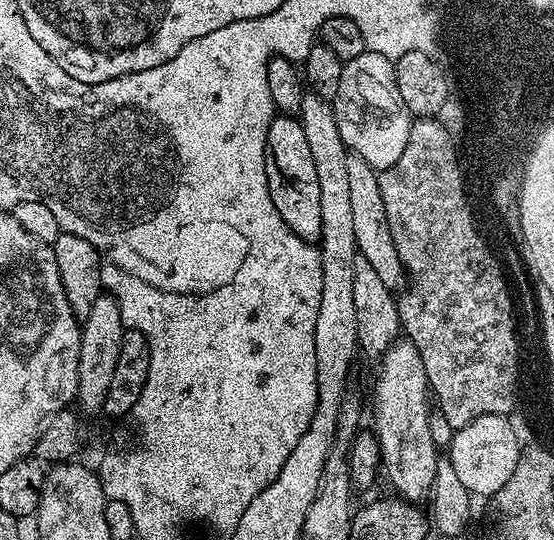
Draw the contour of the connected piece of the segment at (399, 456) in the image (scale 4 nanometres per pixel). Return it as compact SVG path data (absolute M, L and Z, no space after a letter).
M398 338L393 342L384 355L379 357L378 364L380 364L380 373L376 376L376 390L372 394L372 410L376 414L376 425L374 431L376 434L376 441L380 443L380 463L382 465L383 475L388 475L388 480L397 488L399 495L409 502L420 502L420 499L427 497L432 490L432 483L435 480L435 466L438 459L438 452L436 452L436 440L432 437L432 416L428 413L428 404L430 408L430 389L428 387L428 379L426 378L426 366L422 366L422 358L418 354L418 350L414 346L414 342L407 338Z

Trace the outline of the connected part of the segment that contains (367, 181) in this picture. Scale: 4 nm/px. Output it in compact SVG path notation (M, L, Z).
M349 155L346 167L350 182L356 249L363 260L374 266L374 274L378 274L378 278L387 288L403 289L406 284L406 273L402 266L402 258L398 258L398 250L394 246L394 234L390 234L390 222L386 222L386 206L382 203L382 186L377 169L353 155Z

